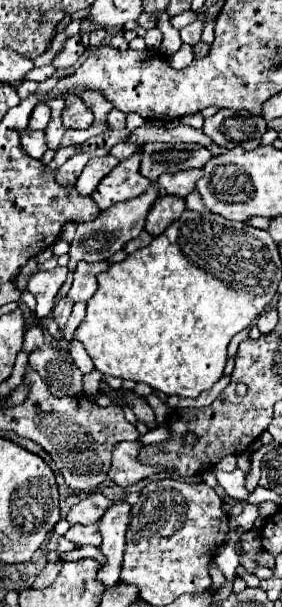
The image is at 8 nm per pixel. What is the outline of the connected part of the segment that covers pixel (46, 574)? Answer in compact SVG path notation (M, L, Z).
M62 561L56 563L56 565L46 565L46 567L42 569L42 573L34 579L32 587L34 587L34 589L44 589L44 587L48 587L48 585L56 579L56 575L58 575L58 571L60 571L60 565L62 565Z

